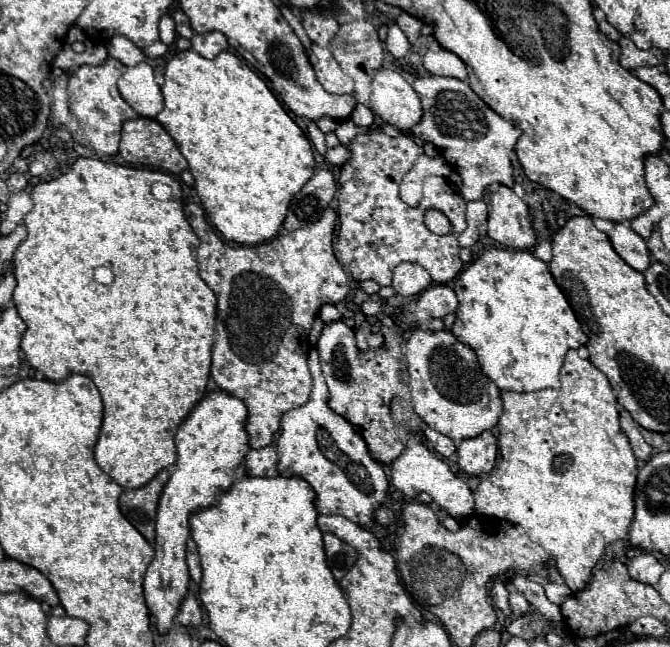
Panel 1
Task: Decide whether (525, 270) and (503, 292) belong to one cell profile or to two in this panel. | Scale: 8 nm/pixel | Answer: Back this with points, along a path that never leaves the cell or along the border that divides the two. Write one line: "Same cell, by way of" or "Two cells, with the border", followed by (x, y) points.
Same cell, by way of (511, 279)

